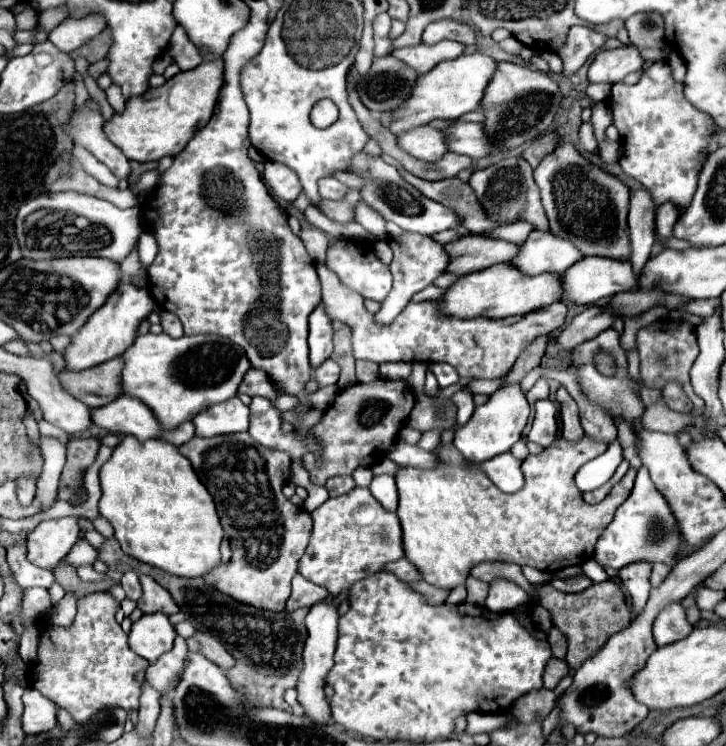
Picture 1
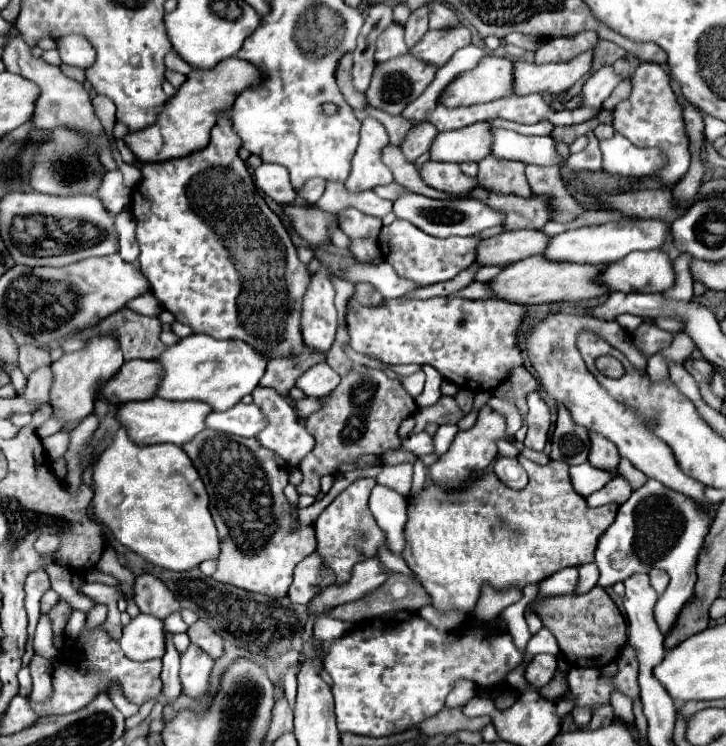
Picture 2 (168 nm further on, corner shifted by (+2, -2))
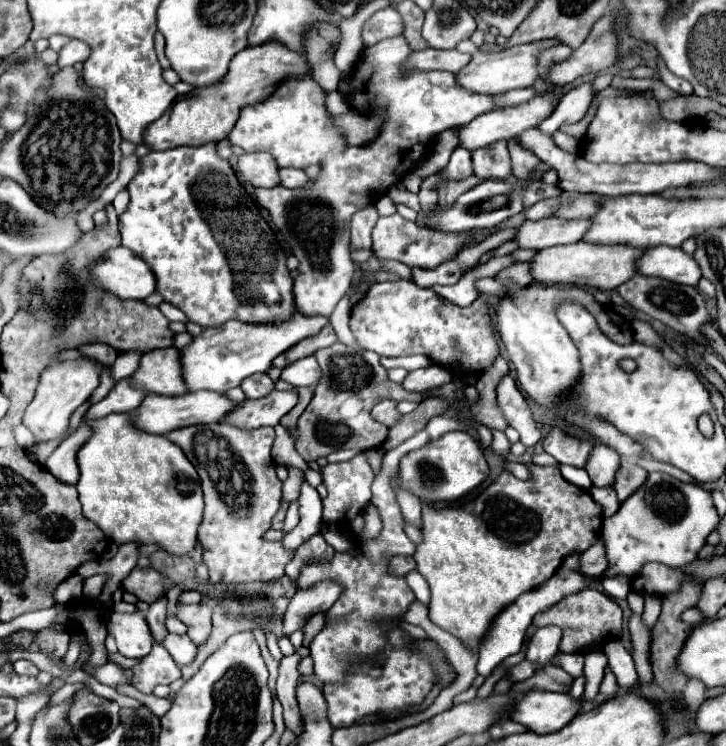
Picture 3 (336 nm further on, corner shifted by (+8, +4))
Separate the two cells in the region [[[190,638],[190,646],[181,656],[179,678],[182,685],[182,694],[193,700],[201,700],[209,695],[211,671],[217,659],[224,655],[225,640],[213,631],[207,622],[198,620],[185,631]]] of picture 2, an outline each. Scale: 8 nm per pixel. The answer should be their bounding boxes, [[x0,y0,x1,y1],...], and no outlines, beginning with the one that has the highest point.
[[185,620,225,662],[179,644,215,700]]

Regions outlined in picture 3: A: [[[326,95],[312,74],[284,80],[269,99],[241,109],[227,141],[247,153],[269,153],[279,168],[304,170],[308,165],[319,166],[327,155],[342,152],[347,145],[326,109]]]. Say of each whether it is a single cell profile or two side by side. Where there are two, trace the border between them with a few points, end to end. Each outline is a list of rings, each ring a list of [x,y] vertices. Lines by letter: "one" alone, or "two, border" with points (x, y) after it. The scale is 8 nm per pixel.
A: one

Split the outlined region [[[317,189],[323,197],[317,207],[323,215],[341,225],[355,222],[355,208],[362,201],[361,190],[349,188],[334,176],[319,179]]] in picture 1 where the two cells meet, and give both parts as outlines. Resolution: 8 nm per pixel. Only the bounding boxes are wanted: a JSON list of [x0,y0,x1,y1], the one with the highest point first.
[[317,176,349,201],[317,188,362,225]]

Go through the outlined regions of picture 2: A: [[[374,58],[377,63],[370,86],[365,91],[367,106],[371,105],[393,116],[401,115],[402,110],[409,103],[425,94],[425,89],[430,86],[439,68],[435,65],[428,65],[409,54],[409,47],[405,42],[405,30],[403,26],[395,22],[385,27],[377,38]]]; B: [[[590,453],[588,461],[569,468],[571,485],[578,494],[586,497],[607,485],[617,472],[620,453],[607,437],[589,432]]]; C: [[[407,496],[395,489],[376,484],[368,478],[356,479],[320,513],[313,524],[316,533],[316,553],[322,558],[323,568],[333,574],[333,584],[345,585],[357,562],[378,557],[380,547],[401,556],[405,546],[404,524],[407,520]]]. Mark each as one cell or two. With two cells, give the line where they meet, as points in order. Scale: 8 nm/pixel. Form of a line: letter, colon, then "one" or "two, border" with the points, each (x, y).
A: two, border (408, 54), (400, 54), (377, 63)
B: two, border (587, 461), (594, 467), (603, 468), (613, 473)
C: two, border (376, 484), (369, 492), (368, 507), (375, 522), (383, 530), (387, 545)

